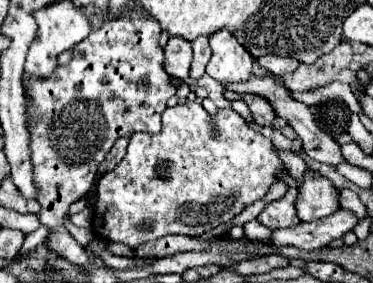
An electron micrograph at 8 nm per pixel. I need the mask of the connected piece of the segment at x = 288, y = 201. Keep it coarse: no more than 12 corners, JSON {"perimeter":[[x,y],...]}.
{"perimeter":[[298,189],[272,201],[258,221],[266,227],[292,227],[300,219],[294,201]]}

